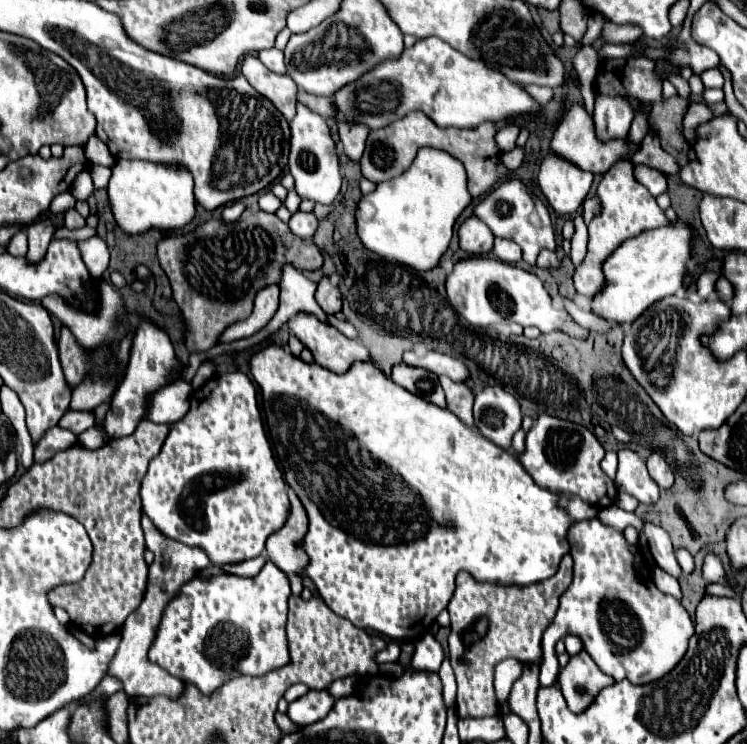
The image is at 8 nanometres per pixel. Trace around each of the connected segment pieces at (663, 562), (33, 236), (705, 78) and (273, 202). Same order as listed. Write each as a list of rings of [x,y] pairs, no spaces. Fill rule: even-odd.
[[[642,522],[642,524],[644,524],[642,532],[644,532],[646,540],[648,540],[648,550],[650,550],[652,558],[656,560],[656,564],[658,564],[662,570],[666,570],[668,574],[672,574],[672,576],[678,578],[682,570],[680,570],[680,566],[678,566],[678,562],[676,562],[674,546],[672,546],[672,542],[670,542],[668,532],[662,530],[662,528],[656,526],[656,524],[650,524],[650,522]]]
[[[42,216],[40,220],[32,222],[28,228],[28,258],[38,262],[38,258],[42,258],[42,254],[46,254],[46,248],[50,244],[50,240],[54,238],[54,224],[48,216]]]
[[[718,68],[704,70],[704,72],[700,74],[700,78],[702,78],[702,82],[704,82],[706,88],[718,88],[718,86],[724,86],[724,76],[722,76],[722,72],[720,72]]]
[[[264,190],[264,192],[260,194],[258,204],[260,204],[260,208],[262,208],[264,212],[276,212],[276,210],[282,206],[282,202],[280,202],[270,190]]]

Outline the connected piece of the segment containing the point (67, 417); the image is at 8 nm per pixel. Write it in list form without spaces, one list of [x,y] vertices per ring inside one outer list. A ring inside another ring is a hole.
[[[68,410],[58,424],[64,426],[66,430],[74,432],[74,434],[82,434],[84,430],[96,426],[98,420],[96,420],[94,412],[72,412],[72,410]]]

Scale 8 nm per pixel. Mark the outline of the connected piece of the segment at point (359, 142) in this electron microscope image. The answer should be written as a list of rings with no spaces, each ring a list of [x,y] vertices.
[[[342,122],[338,128],[340,128],[340,142],[344,146],[344,154],[352,162],[360,162],[370,130],[366,130],[364,126],[348,126],[346,122]]]

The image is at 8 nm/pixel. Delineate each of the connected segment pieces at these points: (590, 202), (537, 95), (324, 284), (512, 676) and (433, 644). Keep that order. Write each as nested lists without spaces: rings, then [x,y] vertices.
[[[596,196],[586,198],[584,204],[582,204],[582,210],[584,210],[584,222],[588,224],[588,222],[600,212],[600,202],[598,202],[598,198],[596,198]]]
[[[524,86],[524,90],[540,104],[546,104],[552,98],[552,88],[540,88],[540,86]]]
[[[324,276],[318,282],[318,290],[316,290],[316,302],[322,306],[322,310],[326,314],[336,314],[342,310],[342,298],[340,298],[340,288],[334,286],[330,282],[328,276]]]
[[[502,660],[496,666],[494,674],[494,688],[496,688],[496,698],[502,703],[510,696],[512,684],[522,676],[522,664],[518,660]]]
[[[424,634],[414,642],[414,656],[410,660],[412,670],[438,672],[442,660],[444,660],[444,650],[432,634]]]

